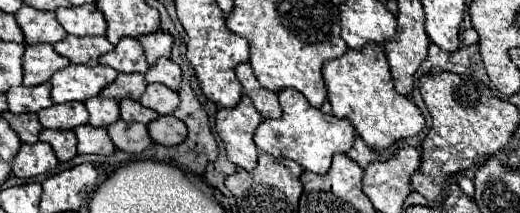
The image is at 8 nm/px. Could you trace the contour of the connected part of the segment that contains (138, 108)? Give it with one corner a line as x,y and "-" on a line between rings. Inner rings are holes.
124,99
124,101
120,101
120,117
124,121
138,121
138,123
148,125
150,121
154,121
158,117
158,113
152,111
152,109
142,107
138,101

